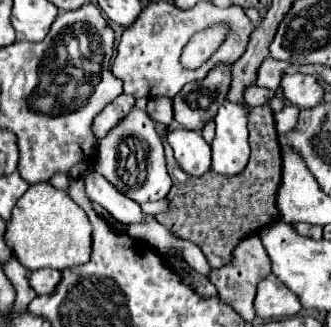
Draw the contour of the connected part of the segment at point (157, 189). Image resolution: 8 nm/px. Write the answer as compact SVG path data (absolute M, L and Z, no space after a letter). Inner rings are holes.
M137 107L131 109L131 113L123 117L123 121L115 125L115 129L107 133L107 137L103 137L101 147L95 155L95 171L137 203L159 201L171 189L171 177L165 167L163 141L155 129L153 119Z

